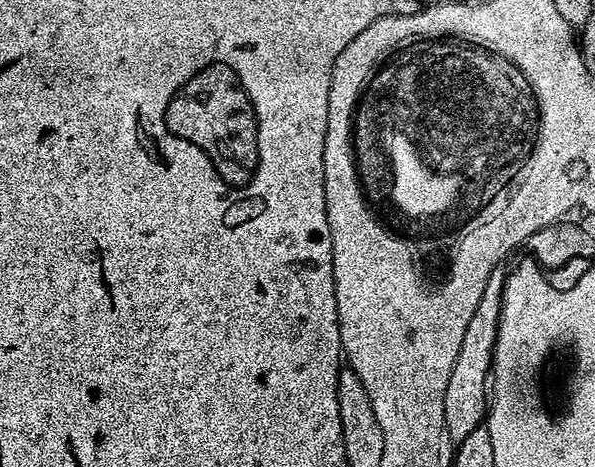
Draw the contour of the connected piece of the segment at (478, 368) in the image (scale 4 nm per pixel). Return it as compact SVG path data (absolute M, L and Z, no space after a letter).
M504 264L497 265L495 271L491 271L491 279L487 279L483 299L479 299L479 307L475 307L471 323L467 323L467 332L463 335L463 344L459 347L455 367L451 367L451 379L447 379L447 395L443 395L445 437L453 440L453 443L466 439L487 417L487 374L492 370L493 352L497 349L501 296L505 290L506 276L507 269Z

